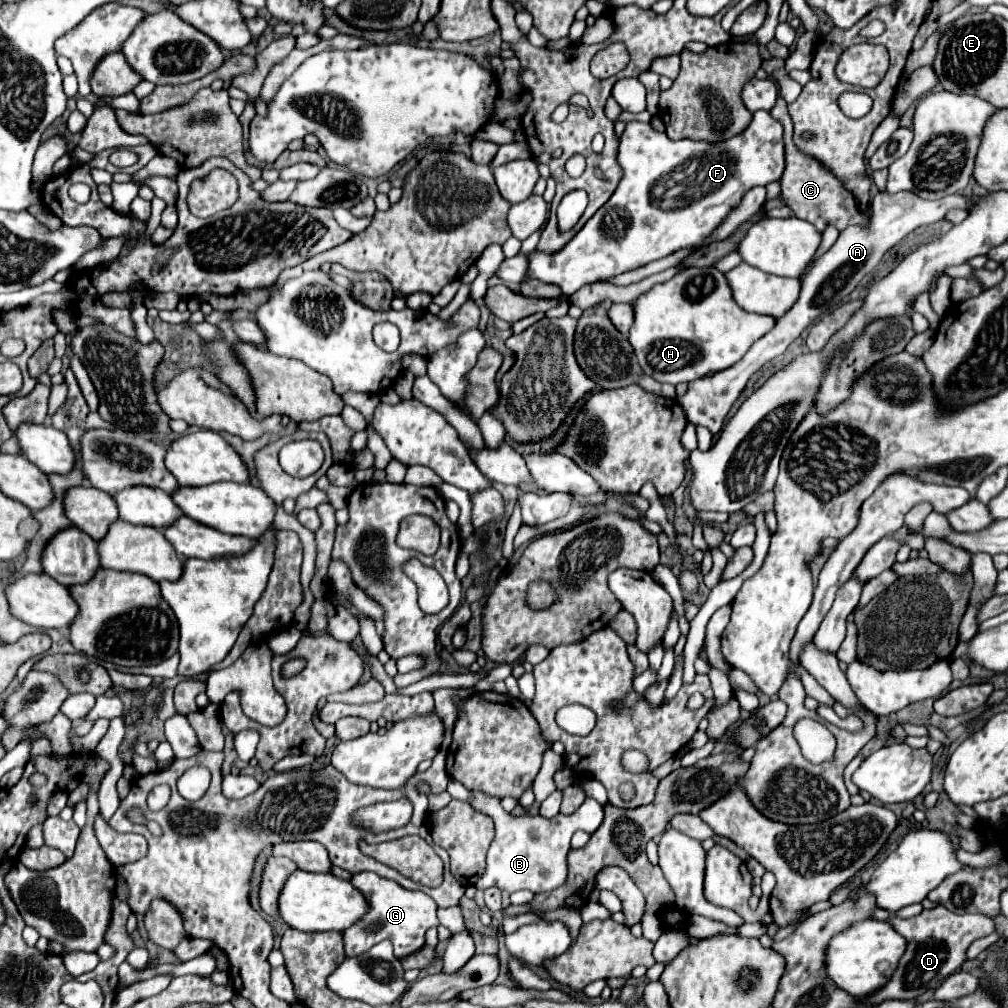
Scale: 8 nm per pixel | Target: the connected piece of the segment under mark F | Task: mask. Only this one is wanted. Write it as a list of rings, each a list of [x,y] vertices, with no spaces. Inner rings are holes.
[[[769,111],[753,113],[753,121],[737,137],[709,143],[679,139],[673,141],[667,133],[659,133],[650,122],[631,121],[625,125],[619,137],[617,151],[619,167],[625,171],[611,199],[587,221],[587,225],[569,241],[557,255],[529,253],[529,279],[539,279],[545,283],[555,283],[561,287],[563,295],[573,295],[587,283],[597,283],[613,275],[643,267],[651,261],[663,259],[679,249],[703,245],[715,229],[725,221],[725,217],[741,203],[743,195],[757,185],[767,185],[781,179],[785,171],[785,145],[783,145],[783,125],[771,117]]]

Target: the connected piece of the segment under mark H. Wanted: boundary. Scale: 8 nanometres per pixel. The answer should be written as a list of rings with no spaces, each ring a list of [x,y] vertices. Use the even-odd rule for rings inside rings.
[[[691,267],[637,297],[629,343],[647,375],[677,385],[735,365],[773,325],[773,317],[749,313],[733,301],[729,283],[719,269]]]

